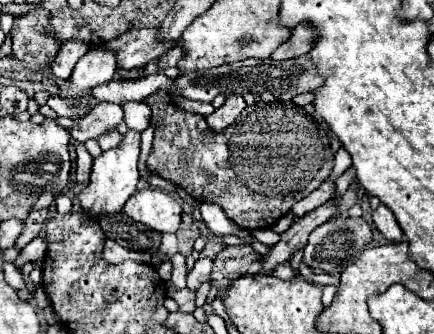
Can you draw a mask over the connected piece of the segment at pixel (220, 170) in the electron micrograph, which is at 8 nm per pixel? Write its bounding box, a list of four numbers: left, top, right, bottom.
[144,92,334,228]

